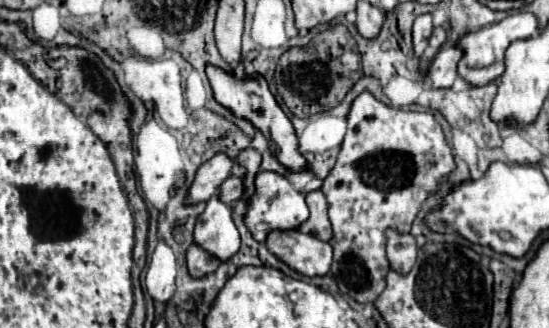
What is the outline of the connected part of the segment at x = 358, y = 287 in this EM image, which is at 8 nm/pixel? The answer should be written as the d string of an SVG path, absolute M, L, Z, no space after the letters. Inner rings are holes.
M363 92L353 100L341 152L321 186L321 192L329 204L329 220L333 224L333 238L329 240L333 246L331 274L343 294L361 304L373 304L377 300L377 296L385 290L385 276L389 272L389 262L385 256L385 230L393 228L399 234L409 232L423 200L441 188L441 178L453 168L455 162L451 148L445 142L439 122L431 114L391 108L375 100L369 92Z

